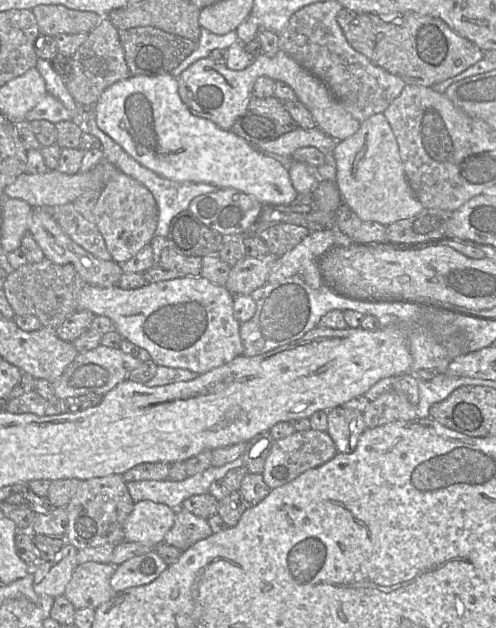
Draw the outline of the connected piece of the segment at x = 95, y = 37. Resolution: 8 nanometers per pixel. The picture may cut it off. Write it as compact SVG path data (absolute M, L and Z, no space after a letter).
M102 17L100 23L88 34L86 41L72 56L72 73L64 81L68 92L76 103L93 107L106 88L130 76L132 75L125 60L124 49L119 39L119 30L108 17Z

